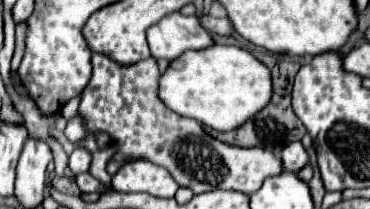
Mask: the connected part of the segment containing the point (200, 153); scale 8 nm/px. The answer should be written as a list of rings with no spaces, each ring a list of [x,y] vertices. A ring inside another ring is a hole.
[[[100,53],[92,55],[92,79],[86,85],[86,89],[82,91],[80,97],[80,107],[78,107],[78,115],[84,121],[84,127],[88,133],[106,133],[110,137],[110,143],[116,147],[114,157],[108,161],[106,171],[110,175],[114,175],[128,159],[146,159],[154,165],[160,165],[164,169],[168,169],[168,173],[174,177],[174,181],[180,187],[188,187],[192,189],[192,193],[206,193],[206,191],[214,191],[214,189],[234,189],[234,191],[242,191],[242,193],[256,193],[260,189],[260,185],[264,183],[266,177],[272,177],[276,173],[282,171],[280,159],[266,151],[266,149],[258,149],[258,147],[234,147],[234,145],[226,145],[214,137],[210,137],[204,129],[202,123],[198,123],[196,119],[190,117],[180,117],[178,113],[168,111],[168,107],[156,97],[156,85],[158,85],[158,65],[156,61],[150,57],[146,61],[140,61],[136,65],[116,65],[114,61],[108,61],[108,57],[100,57]]]

